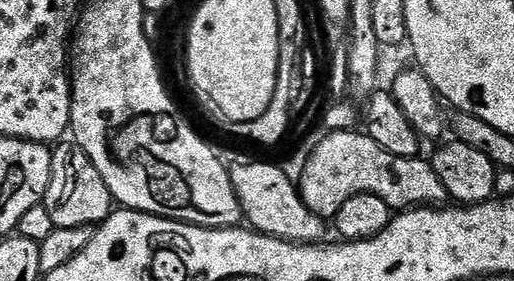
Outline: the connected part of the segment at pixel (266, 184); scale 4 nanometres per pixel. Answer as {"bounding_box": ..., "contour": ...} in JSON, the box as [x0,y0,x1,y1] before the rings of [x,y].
{"bounding_box":[227,160,329,244],"contour":[[[236,160],[227,165],[228,177],[234,186],[234,194],[240,203],[243,219],[255,231],[264,236],[273,236],[279,240],[289,240],[291,244],[318,244],[325,239],[329,225],[318,214],[314,214],[306,206],[300,196],[300,189],[276,164],[267,164],[264,160]]]}

